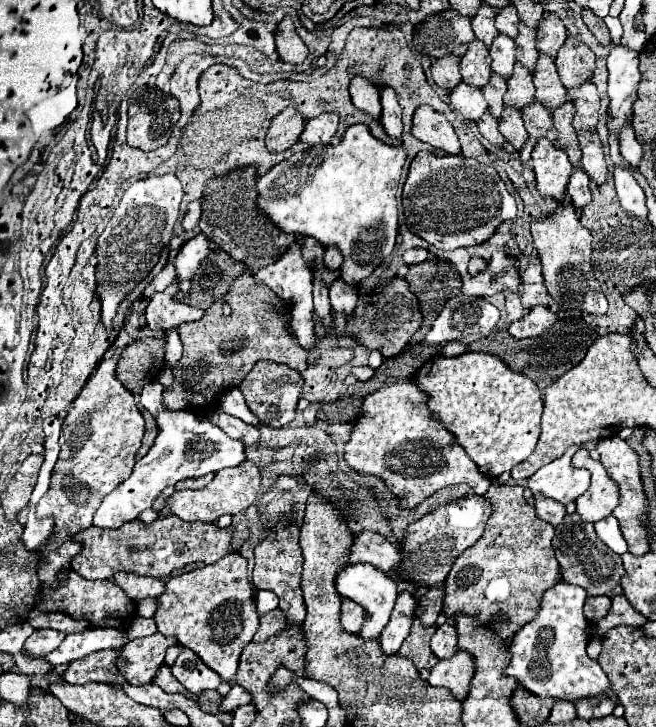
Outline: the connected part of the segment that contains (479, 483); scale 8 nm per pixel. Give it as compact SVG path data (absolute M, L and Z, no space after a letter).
M410 379L364 397L362 411L344 447L344 459L356 473L380 477L392 497L398 499L398 509L414 509L426 497L452 483L474 487L476 495L484 495L490 487L490 479L482 475L466 451L454 443L454 435L440 423L434 423L430 411L426 411L426 397Z

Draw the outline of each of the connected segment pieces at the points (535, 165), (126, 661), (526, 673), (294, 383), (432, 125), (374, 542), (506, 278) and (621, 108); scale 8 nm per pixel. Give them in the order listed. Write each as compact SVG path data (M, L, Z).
M538 139L532 151L532 169L536 173L538 193L542 197L554 197L556 201L562 201L572 171L568 155L556 143Z
M154 633L150 637L128 641L118 657L118 669L132 685L152 683L158 667L164 663L164 653L170 645L176 645L174 637Z
M556 583L544 591L540 599L538 615L526 623L508 643L510 663L504 669L506 677L516 679L520 687L536 697L554 697L564 701L578 701L601 694L607 695L615 705L617 696L598 661L586 655L588 643L588 619L582 613L586 601L586 591L570 583Z
M258 361L250 371L250 375L244 379L240 391L244 393L250 411L254 411L254 415L258 415L258 419L262 419L264 425L278 429L288 425L294 419L302 385L304 385L302 375L292 367L278 365L274 361Z
M420 105L412 117L412 135L424 143L430 143L436 149L446 151L448 155L460 153L460 143L450 121L434 111L430 105Z
M360 531L354 537L350 555L348 555L350 565L370 563L388 575L394 573L394 567L396 567L394 563L398 563L398 559L400 559L398 547L374 531Z
M504 249L494 251L486 269L462 285L462 293L480 297L488 297L500 291L518 293L518 289L520 289L520 271L514 259Z
M614 45L608 55L608 95L610 95L610 129L620 135L624 121L632 121L632 105L640 83L638 51L626 45Z

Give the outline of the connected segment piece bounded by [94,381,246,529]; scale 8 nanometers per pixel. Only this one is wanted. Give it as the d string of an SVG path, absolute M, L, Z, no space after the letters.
M152 381L144 387L140 395L140 403L148 409L158 423L158 437L148 451L136 465L132 475L118 485L98 507L94 513L94 525L104 529L118 529L128 521L134 521L144 509L152 507L152 501L168 487L176 485L188 477L202 477L206 473L218 473L226 467L240 465L244 455L244 443L238 439L230 439L220 427L212 425L208 419L194 415L192 411L166 411L162 407L162 383Z

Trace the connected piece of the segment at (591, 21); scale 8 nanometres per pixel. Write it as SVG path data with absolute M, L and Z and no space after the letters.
M584 9L584 11L582 11L582 19L584 19L586 27L590 29L590 33L592 33L602 45L610 45L610 43L612 43L612 41L610 41L610 31L608 31L604 19L596 17L590 9Z

